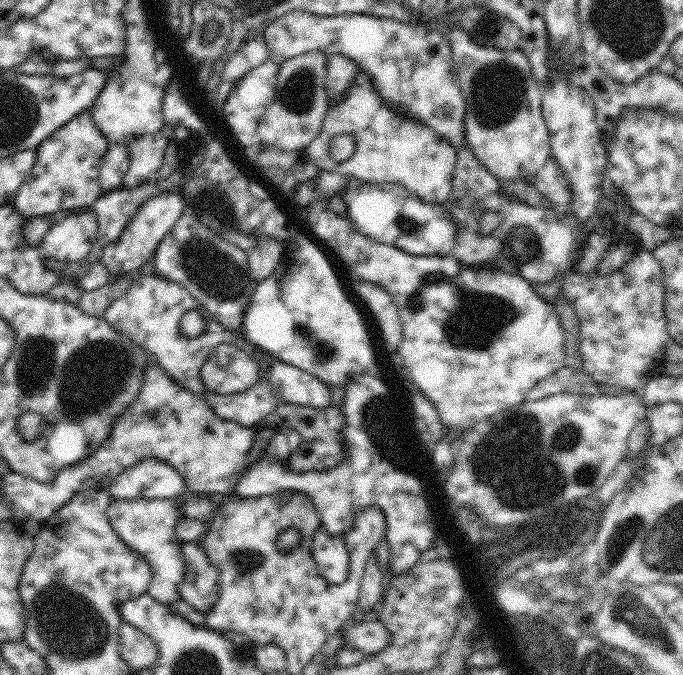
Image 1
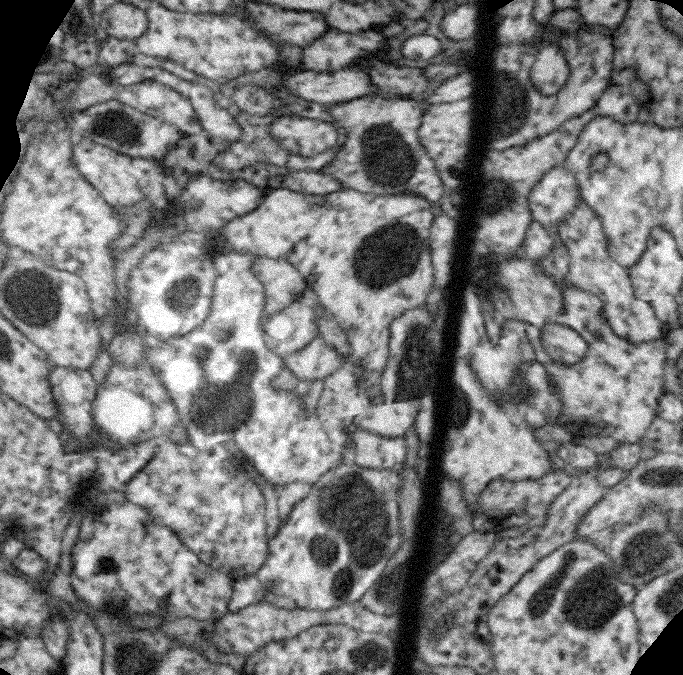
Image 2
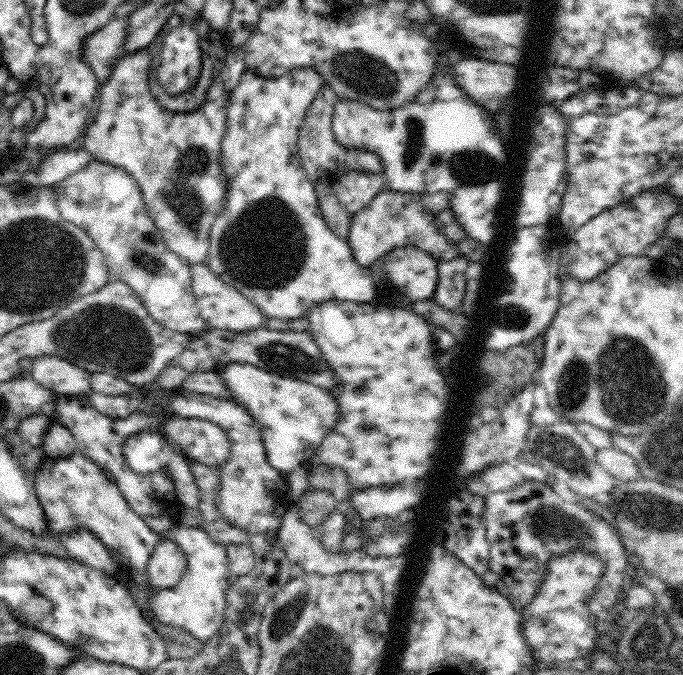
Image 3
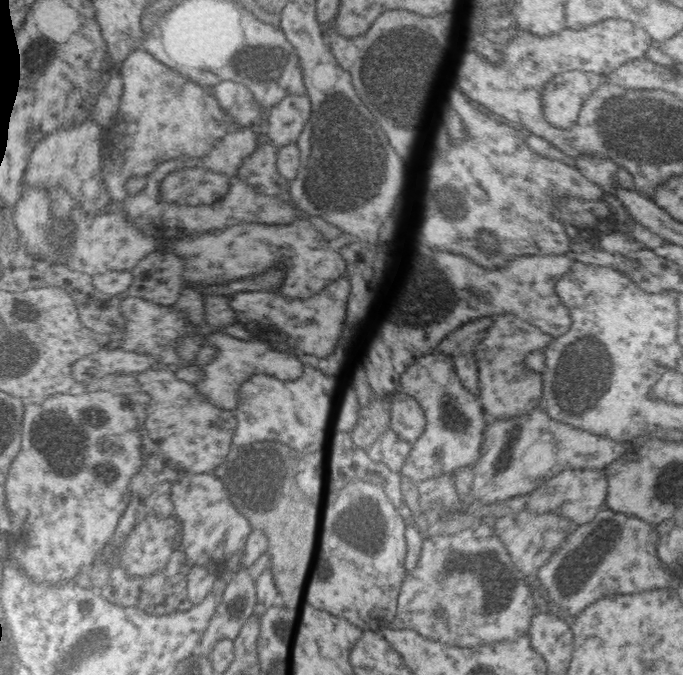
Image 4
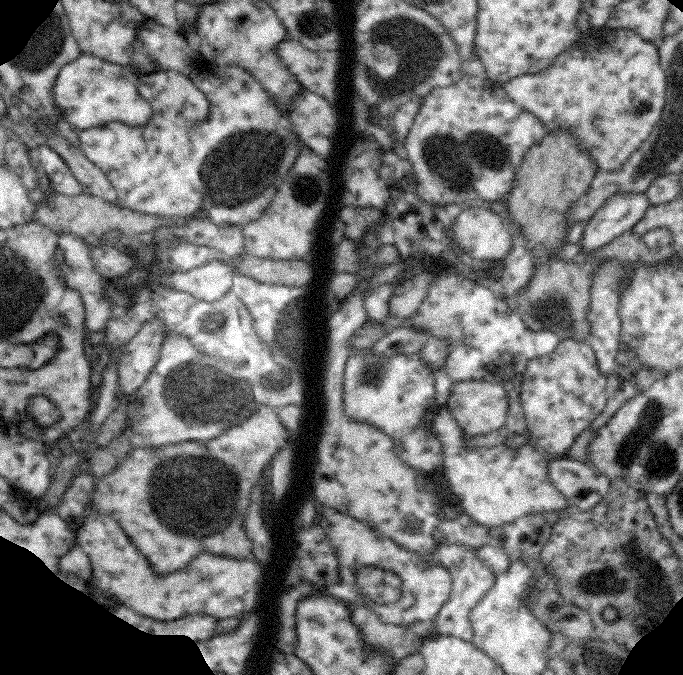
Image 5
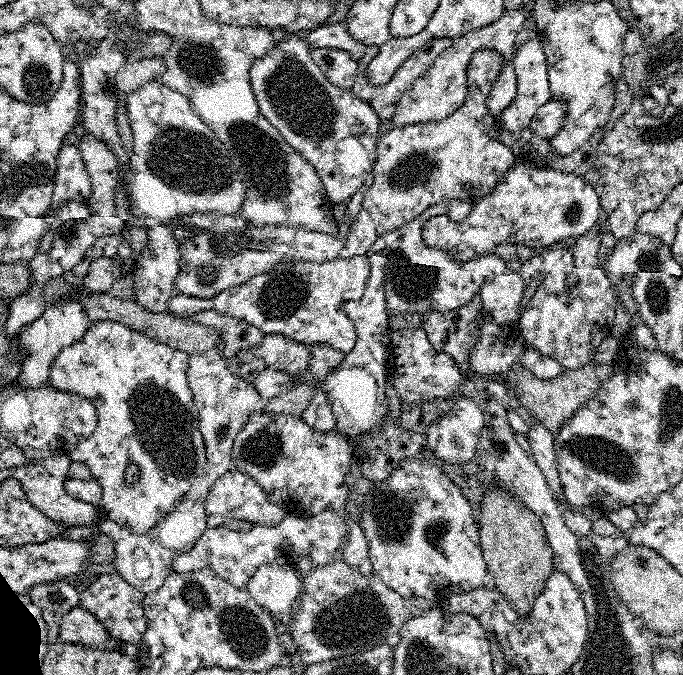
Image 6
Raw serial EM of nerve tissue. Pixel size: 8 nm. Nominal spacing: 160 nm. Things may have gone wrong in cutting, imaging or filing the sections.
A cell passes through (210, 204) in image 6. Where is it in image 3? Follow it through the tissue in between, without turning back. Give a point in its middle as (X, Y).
(107, 205)

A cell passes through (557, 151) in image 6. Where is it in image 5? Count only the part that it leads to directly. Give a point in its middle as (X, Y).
(506, 631)

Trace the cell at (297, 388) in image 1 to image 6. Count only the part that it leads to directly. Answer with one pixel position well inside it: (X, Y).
(208, 67)

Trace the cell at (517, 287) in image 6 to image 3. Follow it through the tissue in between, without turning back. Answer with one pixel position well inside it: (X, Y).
(389, 500)

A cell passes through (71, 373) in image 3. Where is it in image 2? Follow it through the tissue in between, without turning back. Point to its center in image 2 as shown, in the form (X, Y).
(557, 193)

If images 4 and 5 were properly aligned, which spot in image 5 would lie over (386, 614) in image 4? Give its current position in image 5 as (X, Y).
(474, 85)

